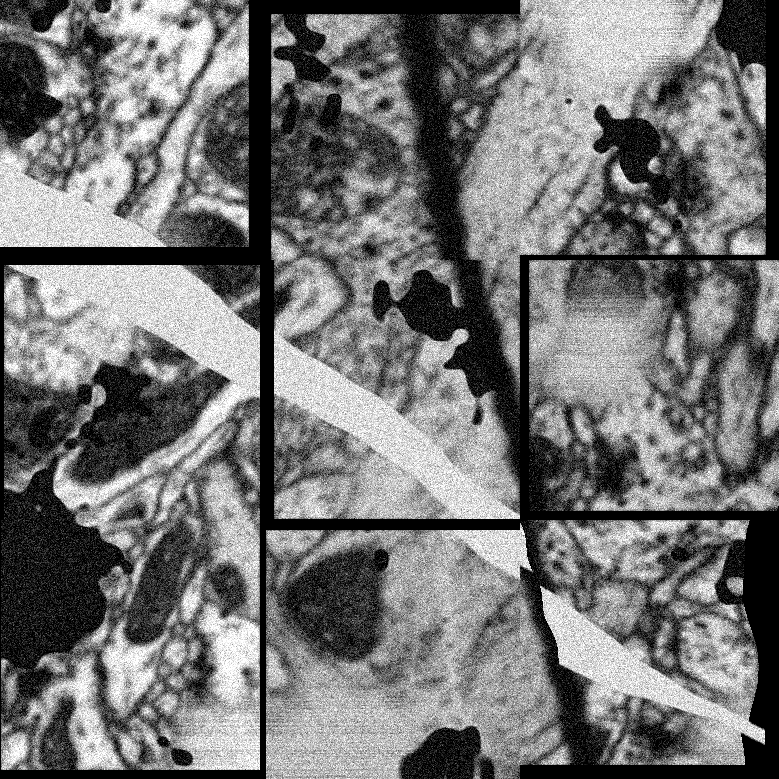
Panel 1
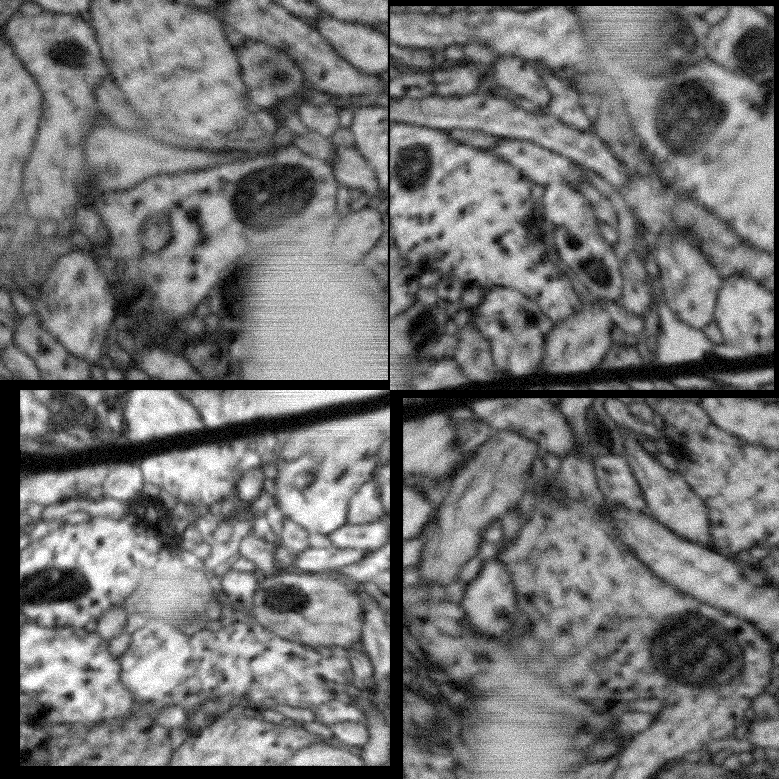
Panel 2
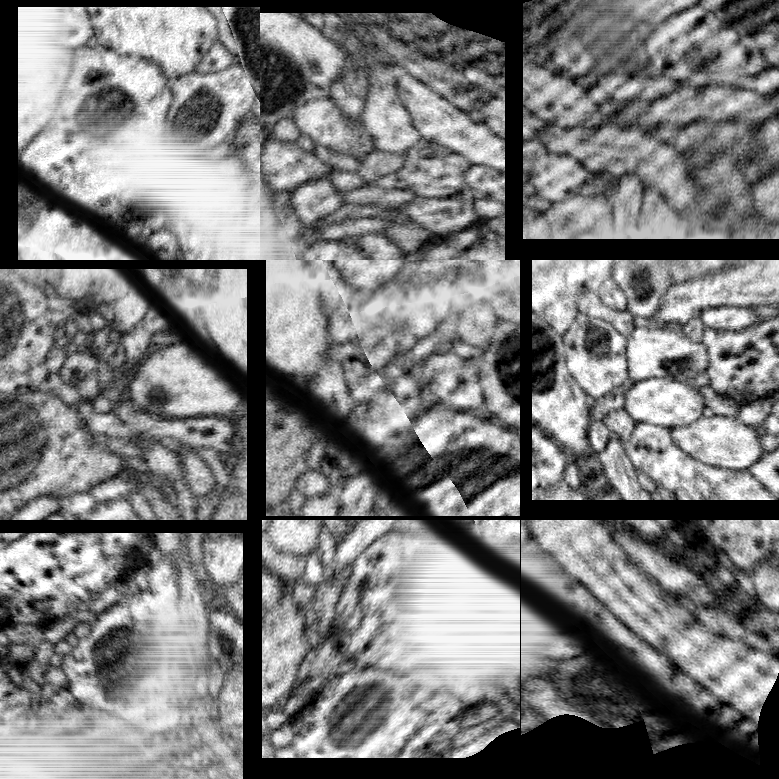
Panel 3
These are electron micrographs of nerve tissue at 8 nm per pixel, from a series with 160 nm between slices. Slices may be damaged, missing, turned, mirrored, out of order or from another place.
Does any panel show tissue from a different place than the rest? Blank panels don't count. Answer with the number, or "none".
1

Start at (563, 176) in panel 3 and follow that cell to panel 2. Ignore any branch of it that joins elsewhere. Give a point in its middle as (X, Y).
(562, 206)

